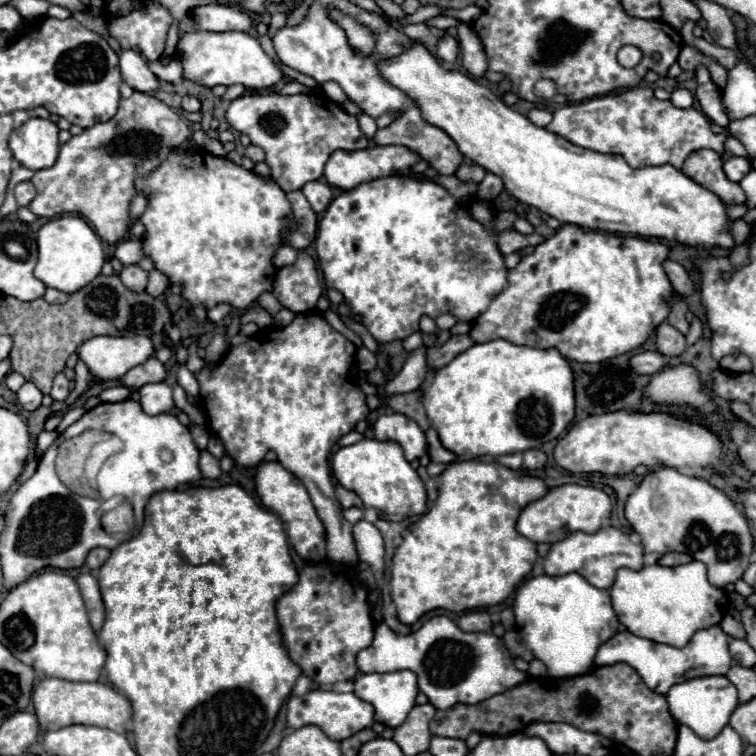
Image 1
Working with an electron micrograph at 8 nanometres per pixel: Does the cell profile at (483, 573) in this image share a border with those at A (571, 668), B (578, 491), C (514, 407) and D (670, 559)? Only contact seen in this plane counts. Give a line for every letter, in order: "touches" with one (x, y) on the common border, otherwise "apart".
A: touches (519, 584)
B: touches (519, 514)
C: touches (473, 458)
D: apart

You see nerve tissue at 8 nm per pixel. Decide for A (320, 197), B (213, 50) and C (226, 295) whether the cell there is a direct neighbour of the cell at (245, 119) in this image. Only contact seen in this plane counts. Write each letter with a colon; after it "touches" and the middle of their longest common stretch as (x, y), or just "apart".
A: touches (310, 181)
B: touches (258, 91)
C: touches (277, 184)

